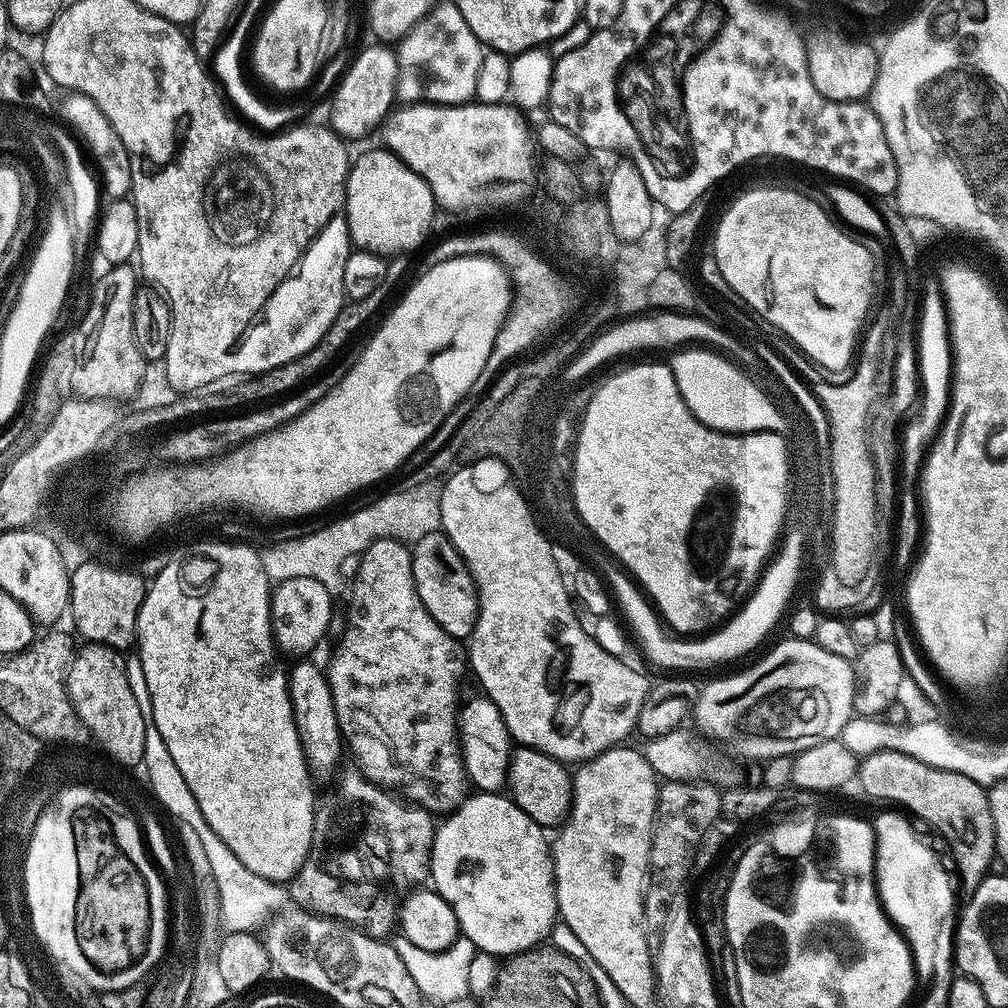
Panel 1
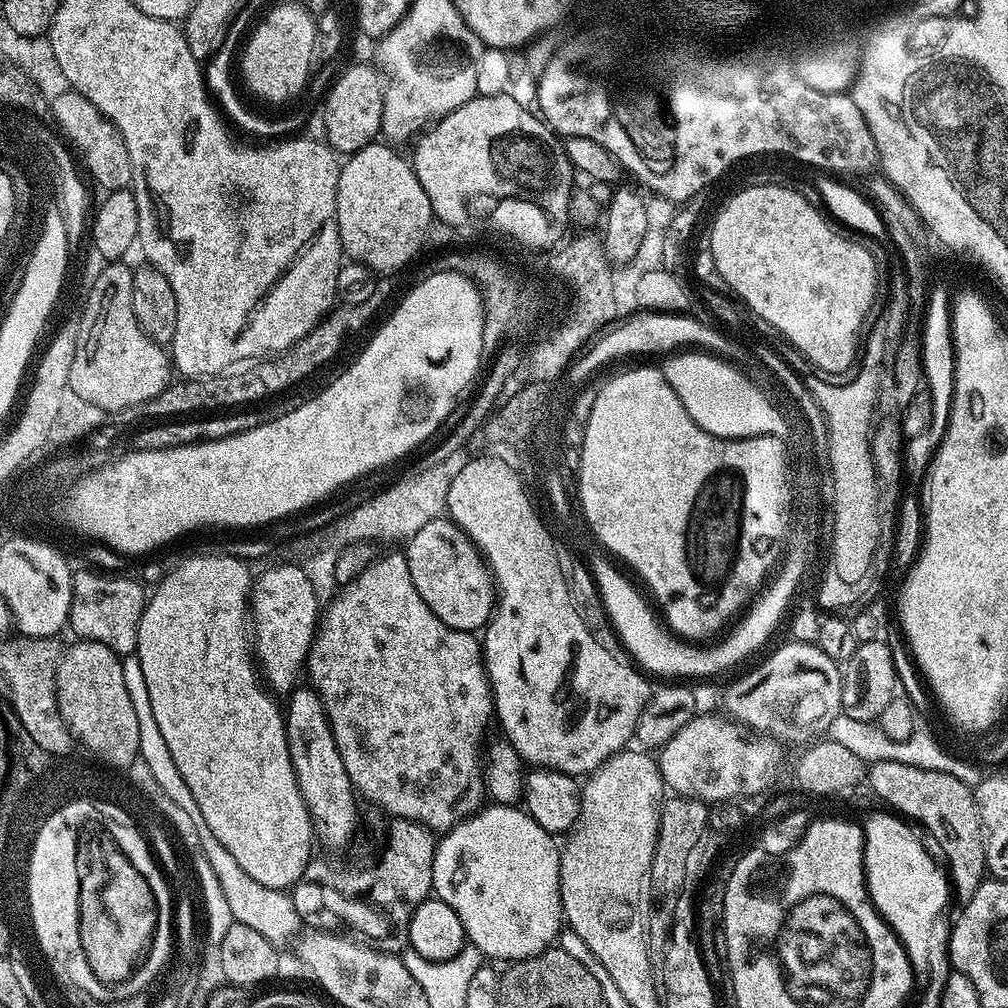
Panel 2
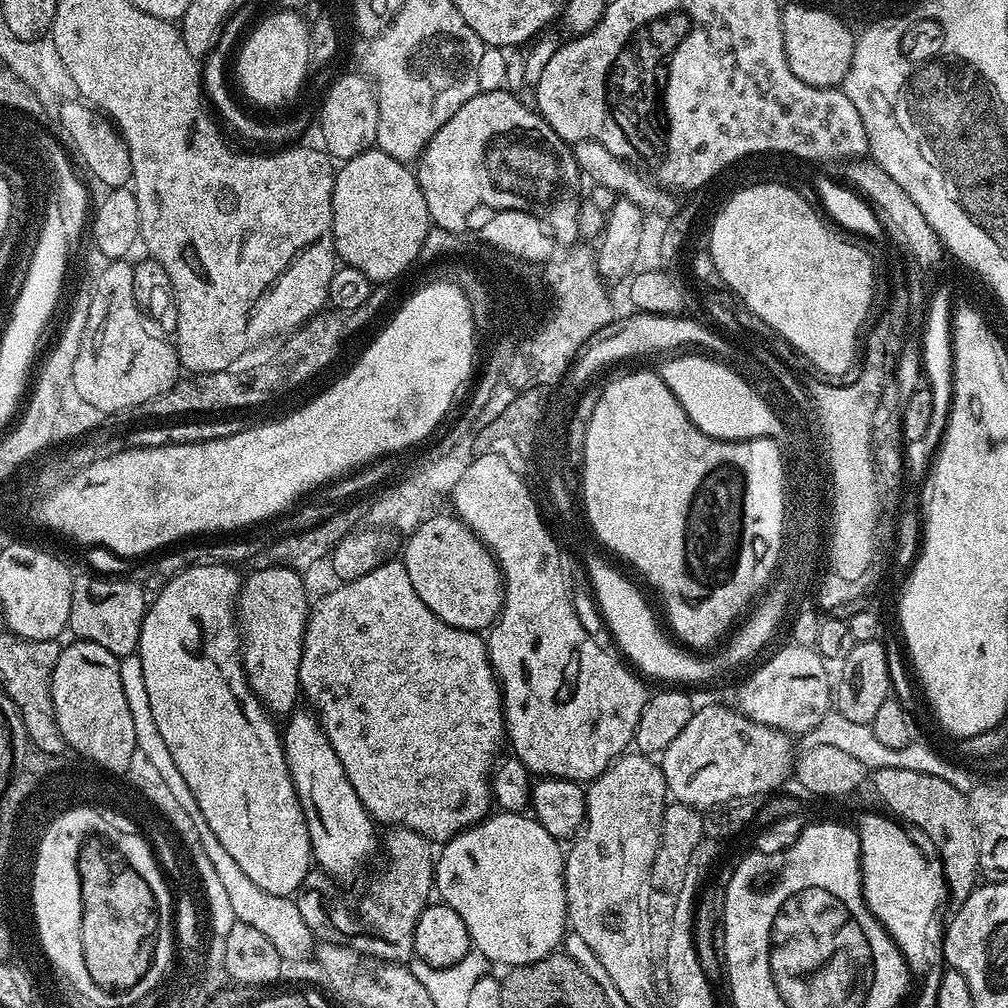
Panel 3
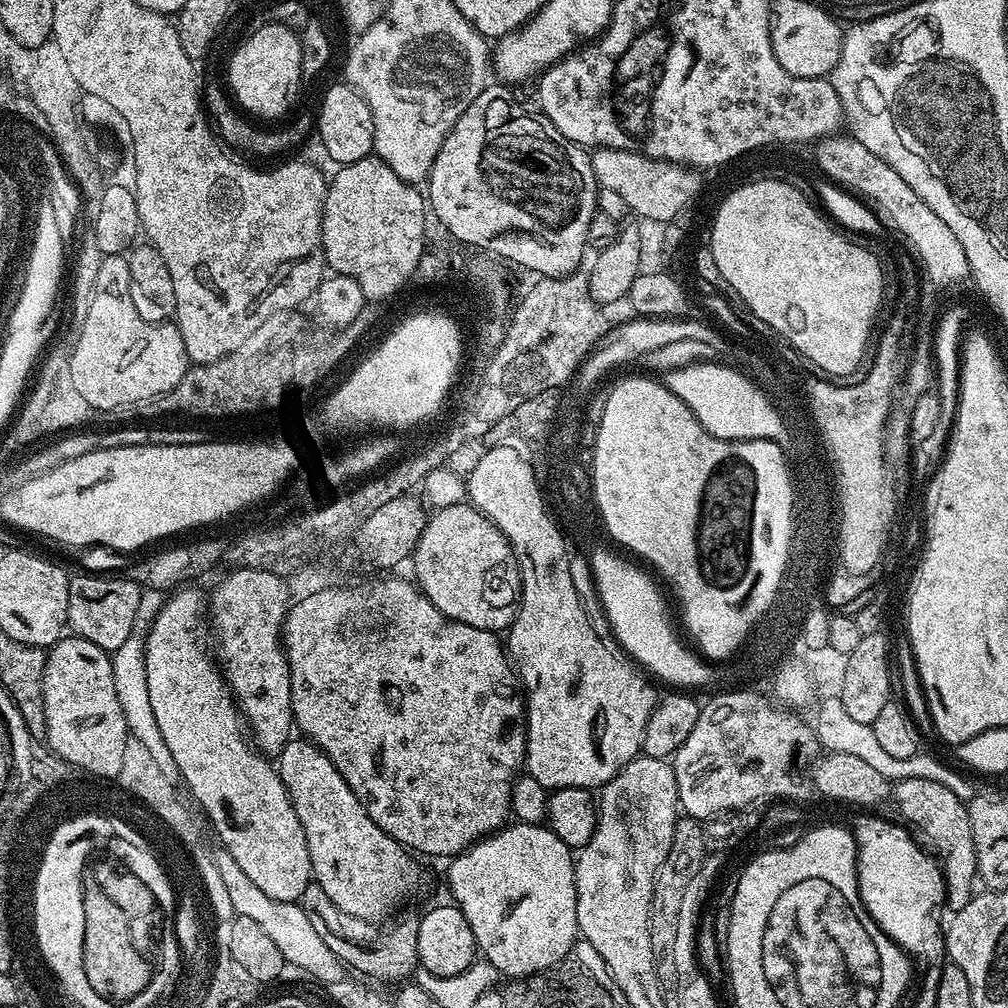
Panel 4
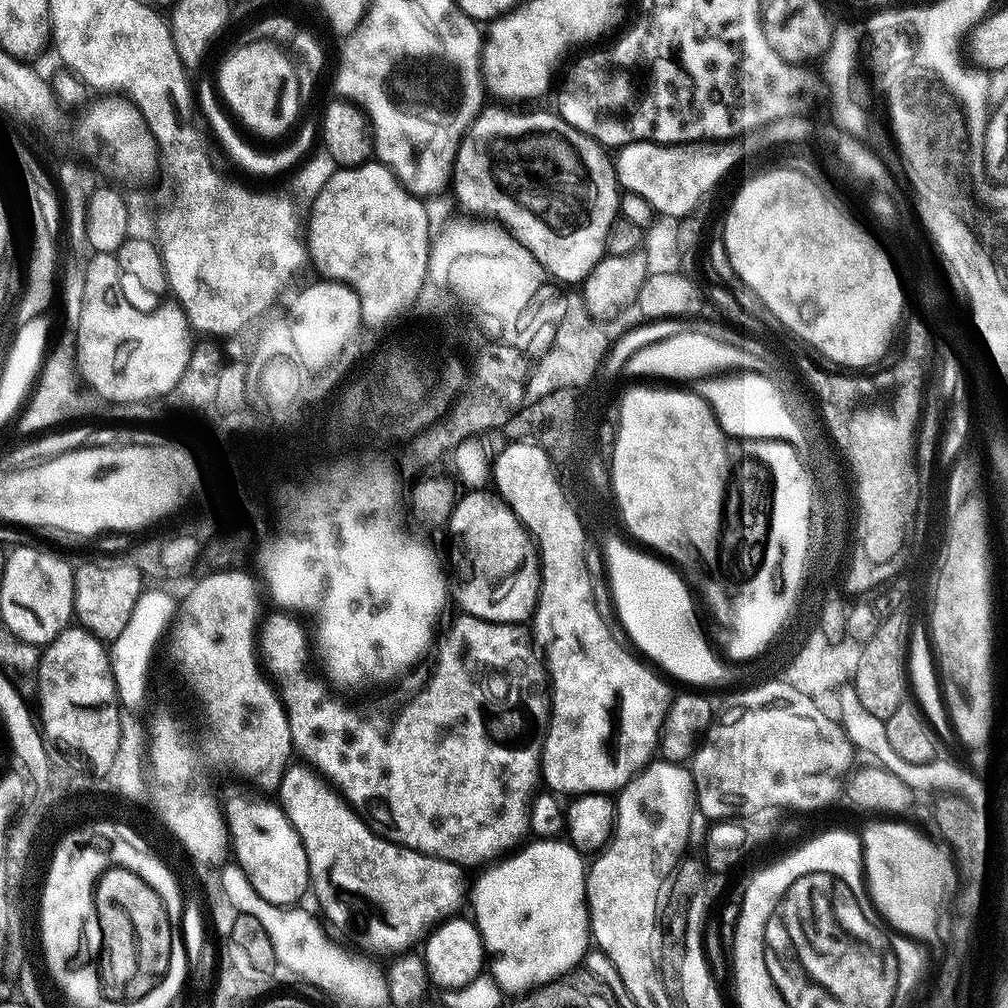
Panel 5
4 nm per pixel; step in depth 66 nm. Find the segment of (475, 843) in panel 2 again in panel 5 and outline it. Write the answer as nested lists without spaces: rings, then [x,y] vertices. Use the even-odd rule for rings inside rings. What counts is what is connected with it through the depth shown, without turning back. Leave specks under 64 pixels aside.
[[[536,838],[532,842],[485,867],[488,869],[470,884],[470,916],[490,957],[490,974],[504,994],[531,992],[540,984],[565,976],[583,961],[590,948],[588,901],[584,899],[585,857],[564,838]]]

